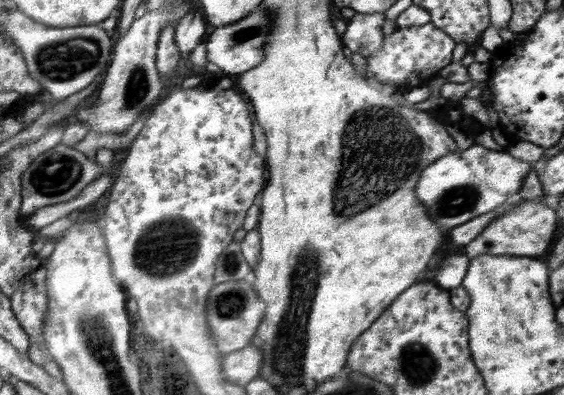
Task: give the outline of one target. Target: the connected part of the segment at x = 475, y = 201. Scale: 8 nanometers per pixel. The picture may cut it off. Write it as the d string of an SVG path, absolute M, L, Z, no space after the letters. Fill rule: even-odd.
M474 143L466 151L457 151L430 163L426 171L422 171L422 183L418 183L418 199L422 199L421 203L426 203L426 207L430 207L430 219L434 219L442 231L450 230L480 215L503 208L507 202L516 198L528 169L530 169L529 162L518 161L507 151L492 151Z

